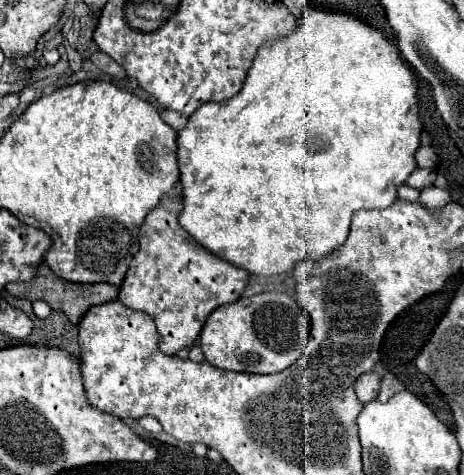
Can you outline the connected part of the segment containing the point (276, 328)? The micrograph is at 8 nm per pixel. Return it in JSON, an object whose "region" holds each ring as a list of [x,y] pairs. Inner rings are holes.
{"region":[[[264,292],[216,308],[200,332],[200,346],[206,362],[216,368],[250,374],[272,374],[286,370],[292,362],[304,356],[308,336],[310,316],[304,312],[300,302],[284,292]]]}

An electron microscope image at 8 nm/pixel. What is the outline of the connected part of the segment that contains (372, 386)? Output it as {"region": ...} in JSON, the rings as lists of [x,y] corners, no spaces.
{"region":[[[366,372],[366,374],[358,376],[358,380],[354,384],[354,390],[356,390],[358,400],[362,400],[364,404],[376,400],[378,390],[380,390],[380,376],[376,372]]]}

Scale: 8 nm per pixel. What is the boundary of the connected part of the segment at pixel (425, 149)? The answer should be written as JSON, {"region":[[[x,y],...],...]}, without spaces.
{"region":[[[420,146],[416,150],[416,164],[420,168],[434,168],[436,166],[436,152],[430,146]]]}

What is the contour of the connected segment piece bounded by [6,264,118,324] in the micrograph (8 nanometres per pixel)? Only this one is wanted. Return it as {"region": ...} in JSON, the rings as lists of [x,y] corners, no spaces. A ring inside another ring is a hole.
{"region":[[[40,264],[38,266],[38,276],[30,282],[12,282],[12,284],[6,284],[6,290],[12,294],[12,296],[18,296],[18,298],[26,298],[30,302],[34,300],[44,300],[48,302],[54,310],[60,310],[64,312],[72,324],[78,324],[80,318],[84,316],[84,312],[90,308],[90,306],[96,306],[96,304],[104,304],[108,300],[116,300],[118,298],[118,288],[112,286],[112,284],[74,284],[74,282],[66,282],[62,278],[58,278],[50,268],[48,264]]]}

